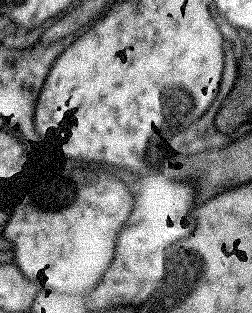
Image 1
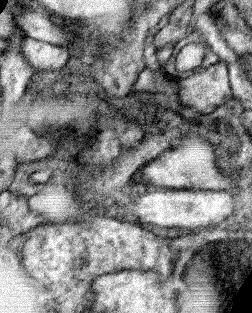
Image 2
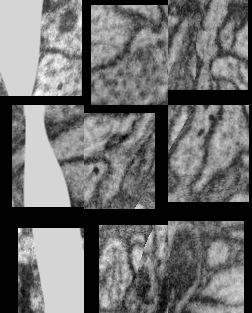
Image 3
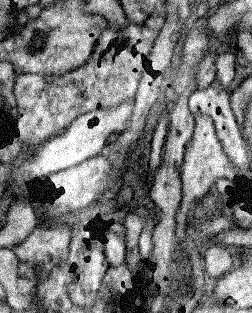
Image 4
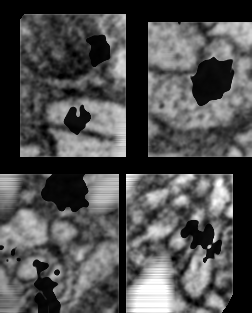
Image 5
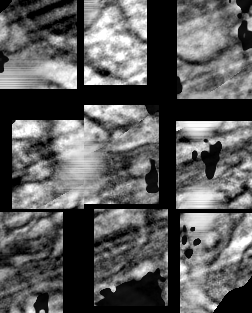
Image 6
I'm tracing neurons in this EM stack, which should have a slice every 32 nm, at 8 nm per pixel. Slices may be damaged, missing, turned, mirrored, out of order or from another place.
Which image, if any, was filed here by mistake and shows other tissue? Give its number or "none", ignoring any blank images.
1

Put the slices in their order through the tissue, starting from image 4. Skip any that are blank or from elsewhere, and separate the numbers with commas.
4, 3, 6, 5, 2

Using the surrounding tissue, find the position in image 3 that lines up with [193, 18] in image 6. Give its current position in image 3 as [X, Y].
[76, 17]

